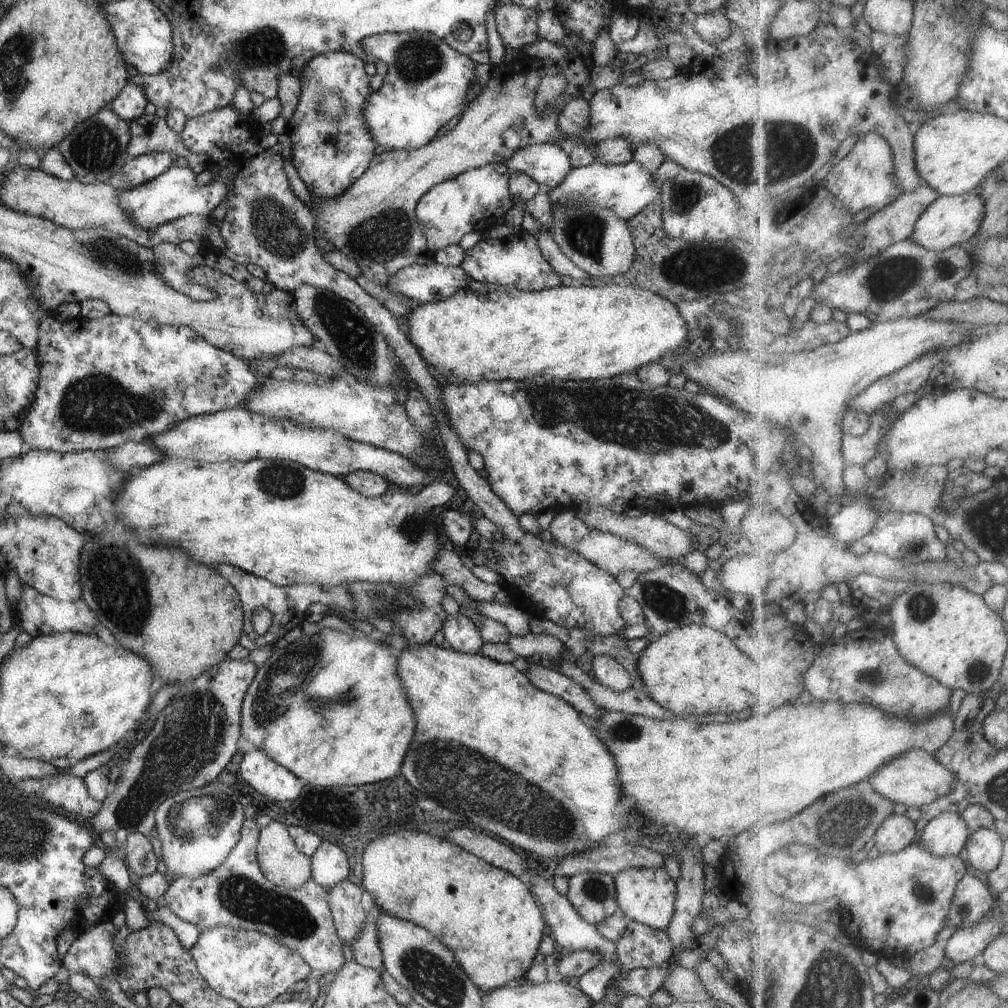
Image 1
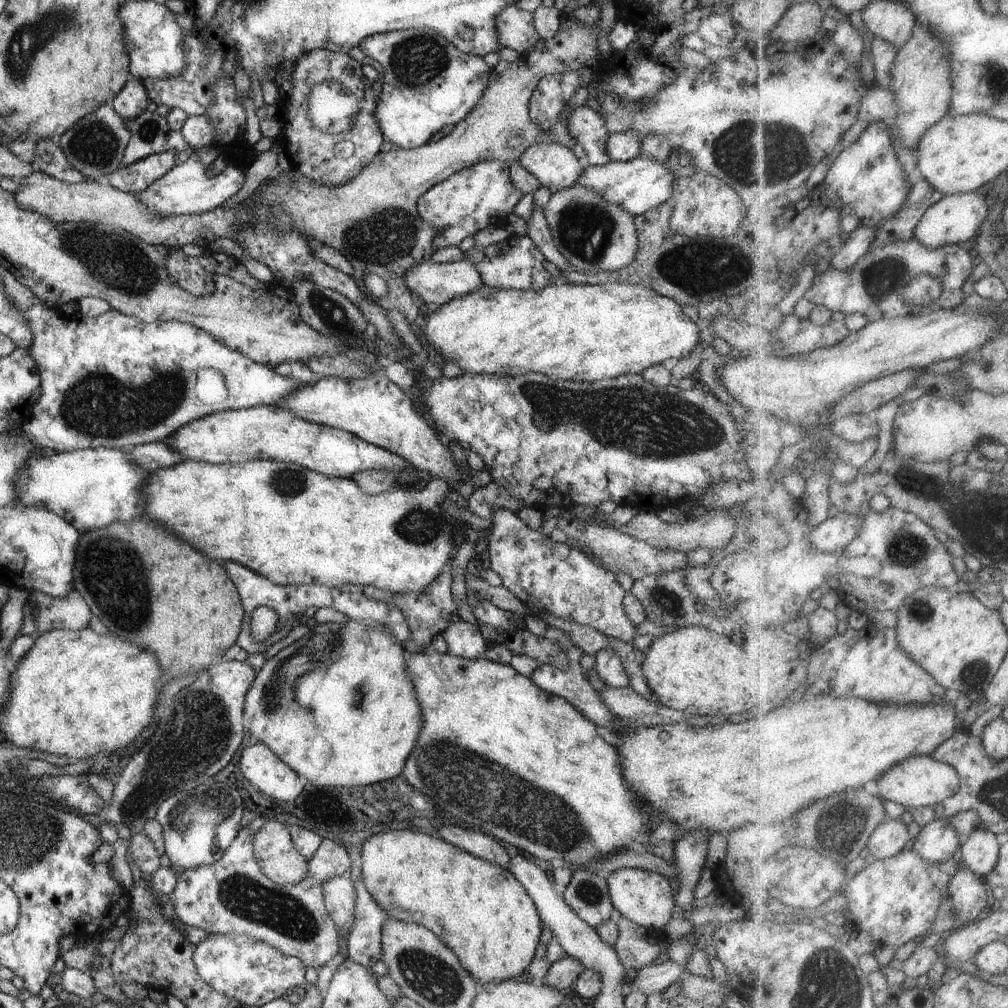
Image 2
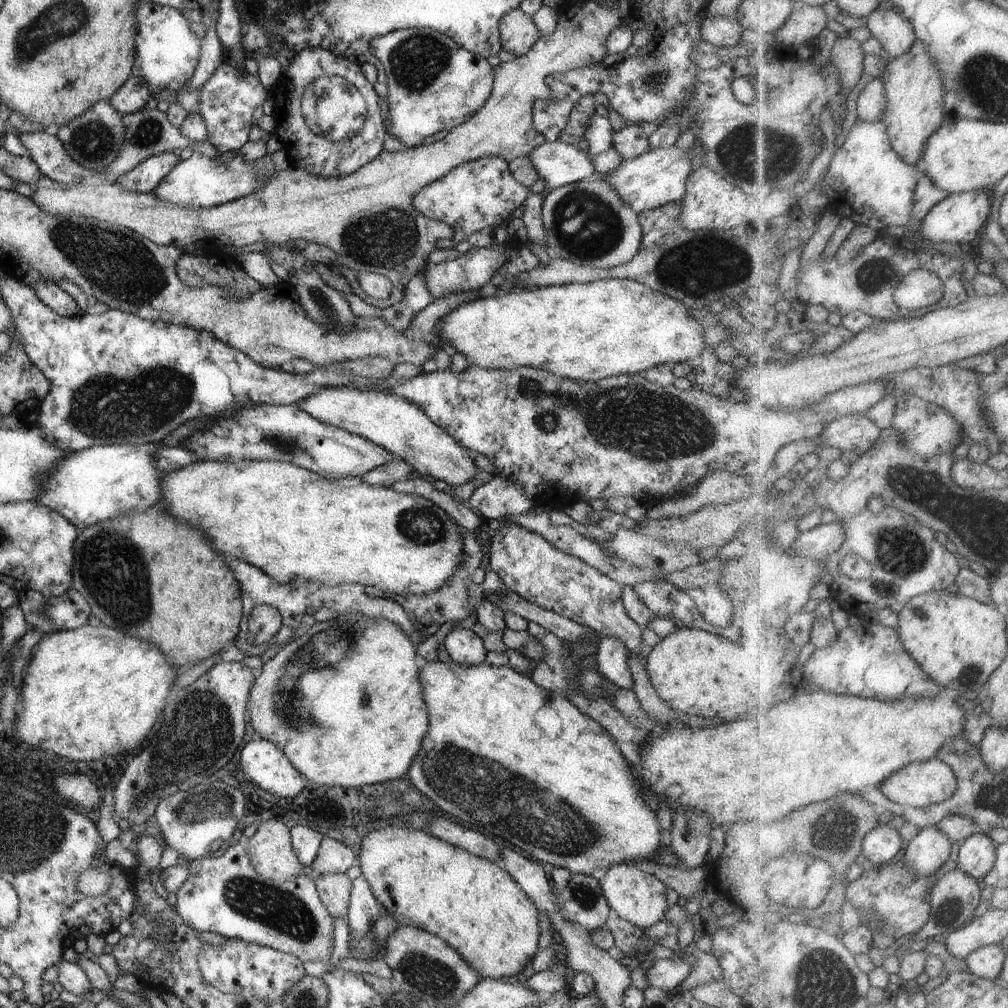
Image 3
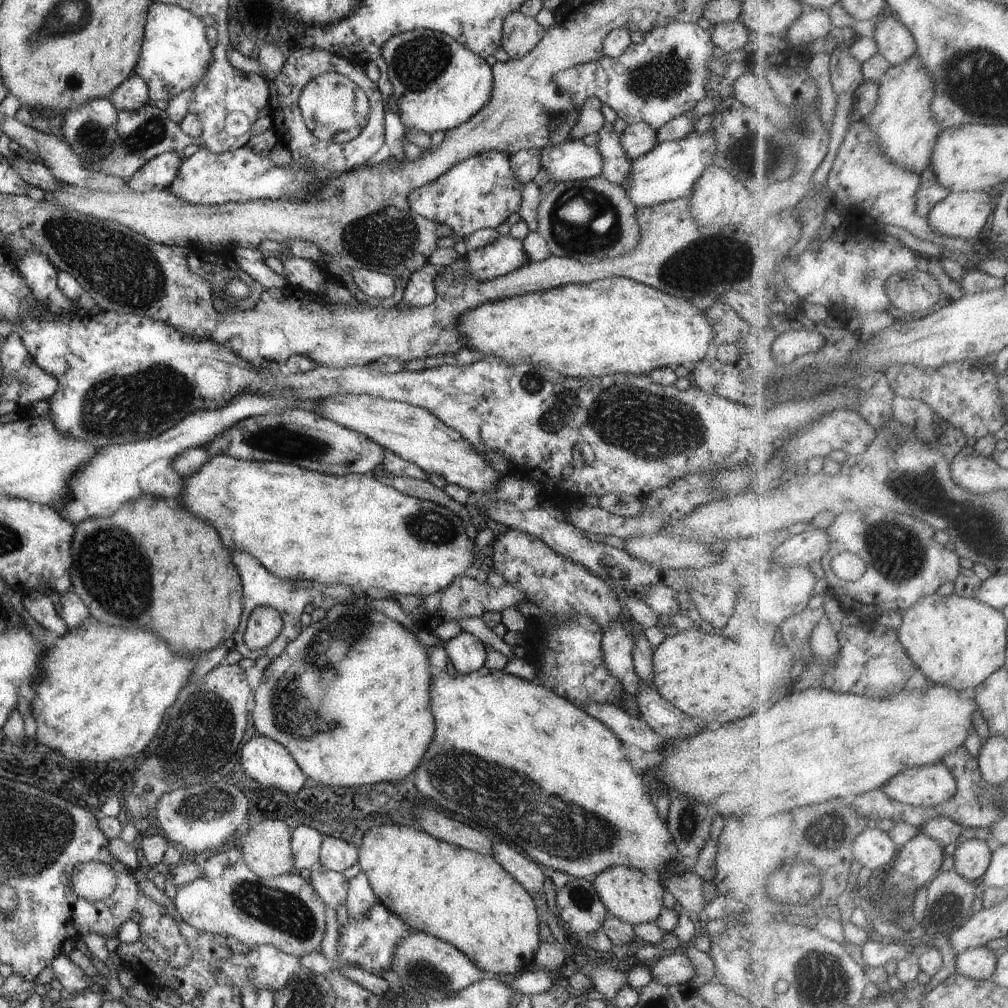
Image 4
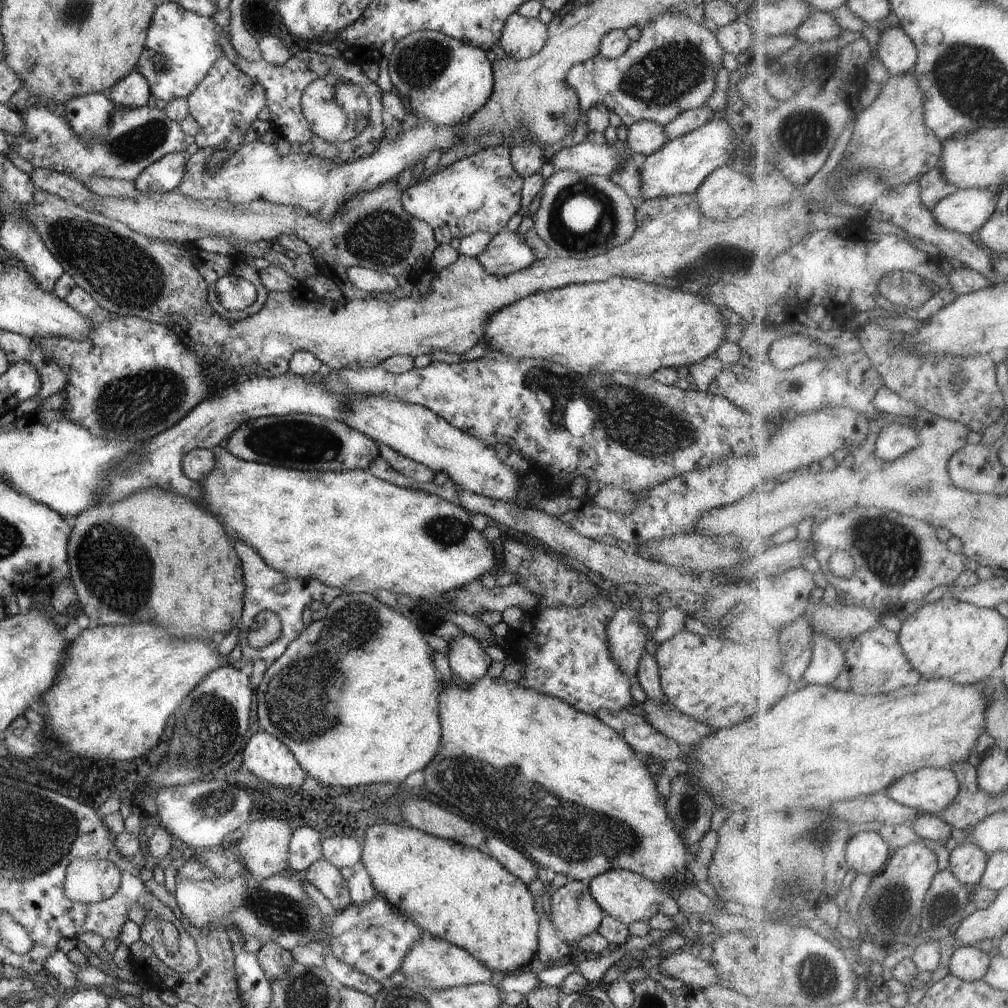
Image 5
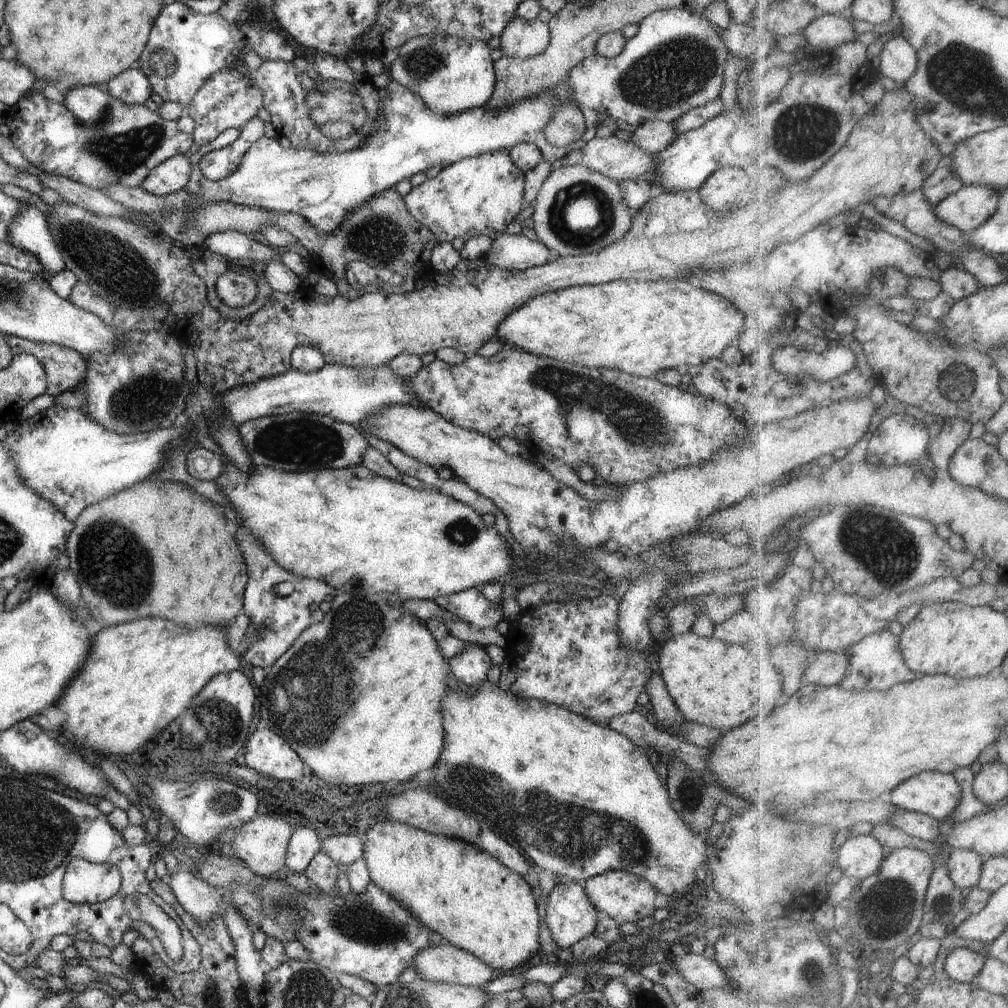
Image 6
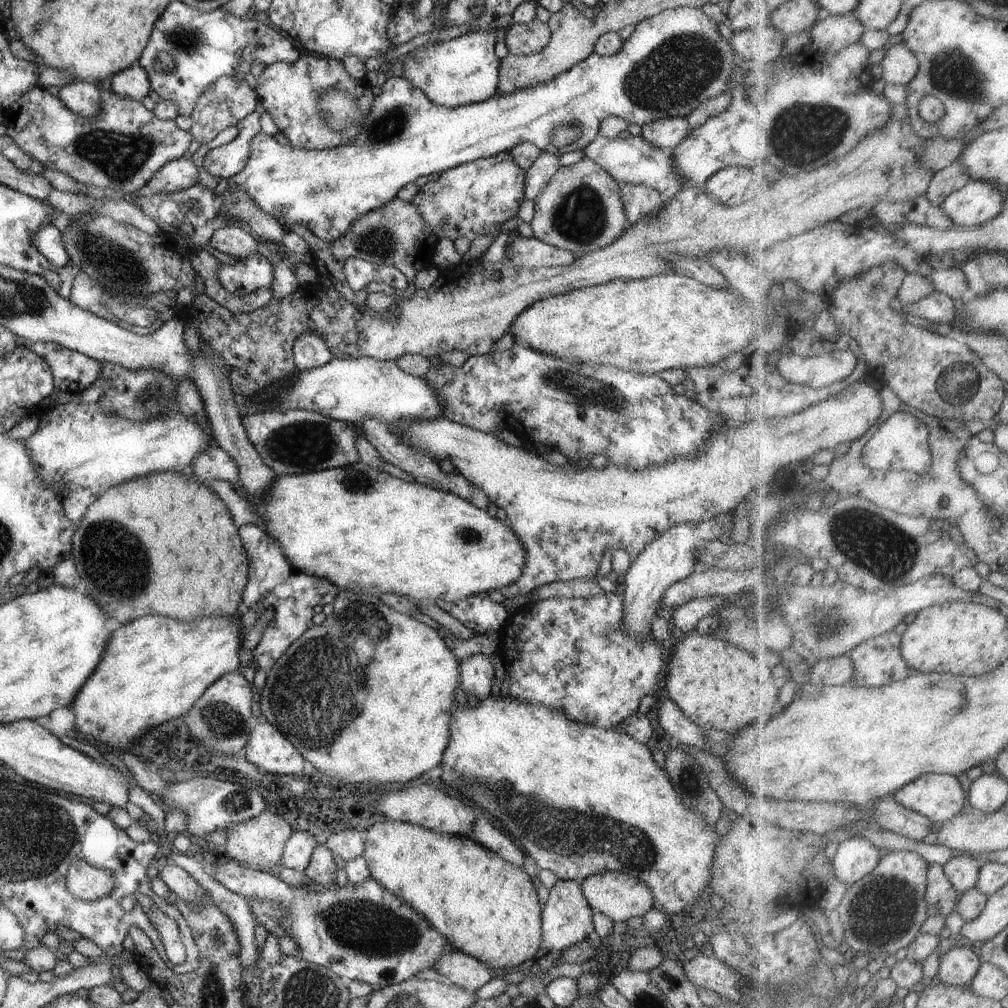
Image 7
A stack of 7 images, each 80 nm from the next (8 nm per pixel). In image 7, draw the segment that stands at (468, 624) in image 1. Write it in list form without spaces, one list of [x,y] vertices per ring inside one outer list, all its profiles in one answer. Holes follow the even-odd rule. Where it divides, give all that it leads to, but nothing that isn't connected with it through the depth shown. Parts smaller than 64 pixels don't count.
[[[476,654],[460,661],[460,687],[462,691],[472,693],[478,700],[492,696],[492,681],[495,670],[492,658]]]

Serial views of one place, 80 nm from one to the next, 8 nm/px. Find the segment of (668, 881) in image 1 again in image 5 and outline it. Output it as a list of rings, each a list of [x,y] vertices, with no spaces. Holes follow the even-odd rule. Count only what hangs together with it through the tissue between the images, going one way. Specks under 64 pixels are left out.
[[[607,869],[606,872],[592,878],[587,885],[592,898],[596,904],[602,908],[605,915],[622,922],[631,924],[637,921],[649,921],[656,916],[660,908],[658,907],[658,894],[662,889],[652,880],[640,876],[640,874],[624,869]]]

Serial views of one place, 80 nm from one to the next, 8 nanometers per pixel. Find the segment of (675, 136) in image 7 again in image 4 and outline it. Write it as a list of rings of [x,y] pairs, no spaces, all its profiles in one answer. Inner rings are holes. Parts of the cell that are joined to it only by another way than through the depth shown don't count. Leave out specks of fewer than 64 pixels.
[[[640,122],[630,125],[620,134],[620,144],[624,152],[633,160],[648,154],[650,150],[658,144],[657,130],[654,130],[650,124]]]

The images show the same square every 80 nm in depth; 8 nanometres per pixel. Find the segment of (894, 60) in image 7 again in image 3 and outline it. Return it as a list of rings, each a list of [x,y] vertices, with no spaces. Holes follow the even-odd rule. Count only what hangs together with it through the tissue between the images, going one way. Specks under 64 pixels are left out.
[[[887,3],[886,5],[878,8],[878,12],[870,14],[866,18],[867,27],[871,31],[873,37],[882,42],[886,57],[889,60],[896,60],[896,58],[902,58],[916,42],[918,42],[918,36],[914,26],[912,26],[912,20],[908,20],[902,11],[899,11],[894,6]]]

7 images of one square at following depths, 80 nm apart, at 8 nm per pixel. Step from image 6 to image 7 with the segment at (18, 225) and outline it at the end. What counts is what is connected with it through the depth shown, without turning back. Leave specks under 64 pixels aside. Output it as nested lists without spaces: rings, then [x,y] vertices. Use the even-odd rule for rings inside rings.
[[[46,224],[40,232],[32,234],[30,236],[30,244],[42,256],[46,256],[54,266],[58,266],[58,268],[67,266],[69,257],[66,253],[66,248],[64,248],[64,240],[62,240],[61,232],[55,226]]]

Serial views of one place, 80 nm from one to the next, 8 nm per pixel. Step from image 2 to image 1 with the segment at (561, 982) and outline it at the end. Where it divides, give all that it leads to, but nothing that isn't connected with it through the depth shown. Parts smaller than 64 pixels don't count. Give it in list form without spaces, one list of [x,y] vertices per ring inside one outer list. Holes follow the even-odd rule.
[[[580,950],[577,952],[565,952],[558,960],[557,970],[562,980],[570,986],[577,987],[578,980],[594,968],[598,966],[602,960],[602,956],[594,950]]]

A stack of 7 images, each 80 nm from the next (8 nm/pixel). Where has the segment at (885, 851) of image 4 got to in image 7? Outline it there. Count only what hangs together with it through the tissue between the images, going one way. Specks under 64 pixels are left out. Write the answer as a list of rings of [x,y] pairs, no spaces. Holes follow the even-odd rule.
[[[845,836],[835,857],[837,879],[852,886],[875,872],[882,860],[882,850],[868,838]]]

